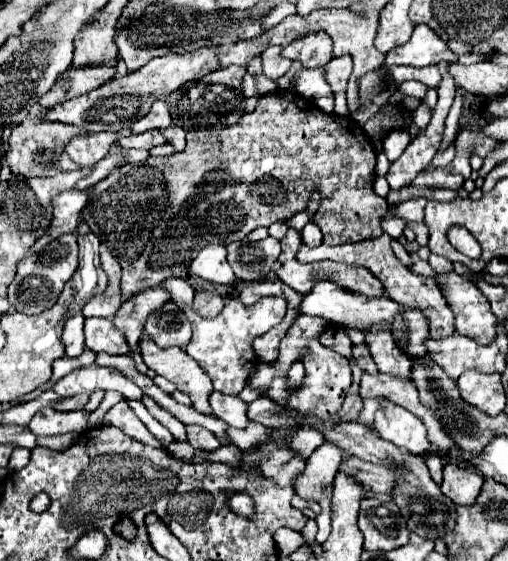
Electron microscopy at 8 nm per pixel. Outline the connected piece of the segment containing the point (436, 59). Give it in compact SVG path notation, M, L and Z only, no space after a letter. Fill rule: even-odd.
M417 24L413 30L413 36L407 44L393 48L385 56L385 66L433 66L439 64L441 60L445 62L457 62L457 56L447 48L447 44L427 26L427 24Z

